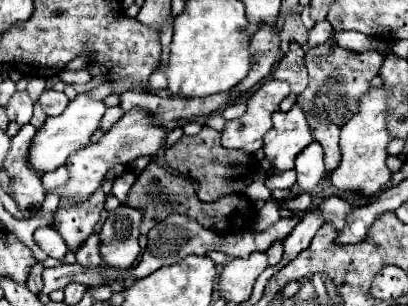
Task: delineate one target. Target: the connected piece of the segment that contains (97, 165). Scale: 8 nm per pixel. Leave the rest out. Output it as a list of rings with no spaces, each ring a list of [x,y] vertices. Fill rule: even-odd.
[[[132,108],[130,112],[126,112],[104,136],[100,142],[96,144],[88,144],[82,150],[74,152],[68,162],[66,168],[70,172],[70,182],[58,190],[60,198],[66,198],[70,202],[84,202],[104,180],[104,176],[108,174],[110,168],[114,168],[116,164],[132,164],[136,158],[142,156],[156,156],[162,140],[166,138],[166,128],[160,124],[154,124],[150,118],[150,112],[144,108]]]

